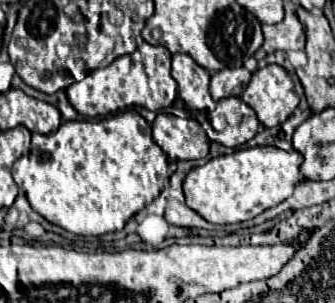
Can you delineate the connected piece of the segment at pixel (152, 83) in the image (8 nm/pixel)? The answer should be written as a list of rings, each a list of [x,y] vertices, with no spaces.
[[[143,42],[133,54],[113,60],[105,68],[91,70],[85,80],[67,88],[71,106],[83,116],[107,116],[129,106],[143,106],[147,110],[161,110],[173,104],[177,96],[177,82],[171,76],[171,52],[163,46],[151,46]]]

